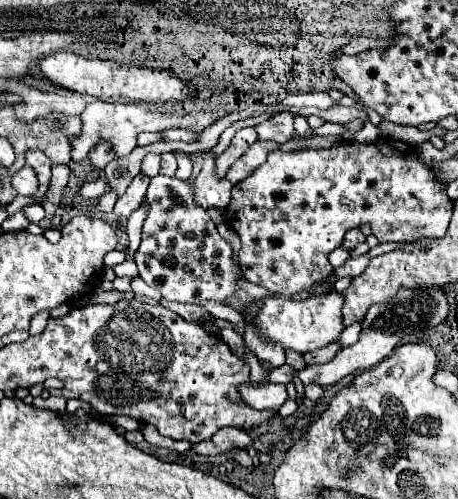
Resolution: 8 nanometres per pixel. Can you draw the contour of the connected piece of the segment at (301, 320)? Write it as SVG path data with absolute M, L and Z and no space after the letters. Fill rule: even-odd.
M336 290L324 294L324 296L312 296L306 300L292 300L284 296L264 296L262 300L248 302L240 312L246 318L250 326L254 326L254 332L260 340L280 344L284 350L294 350L294 352L312 352L316 348L324 348L330 342L338 340L340 332L344 330L342 326L342 294ZM256 306L258 314L252 316L250 308Z

